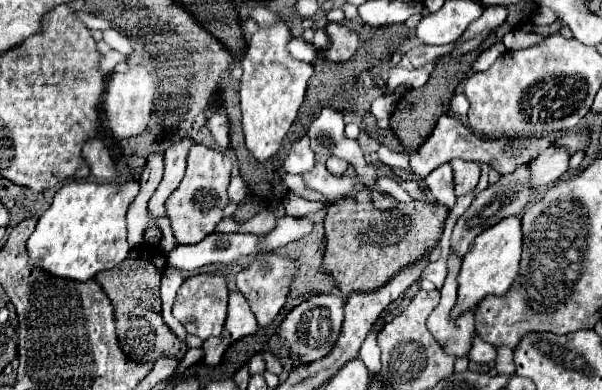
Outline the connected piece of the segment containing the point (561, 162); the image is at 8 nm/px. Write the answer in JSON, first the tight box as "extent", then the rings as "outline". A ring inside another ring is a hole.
{"extent":[528,147,570,189],"outline":[[[552,147],[550,151],[544,151],[538,159],[534,159],[534,163],[528,165],[530,185],[534,189],[540,189],[554,183],[556,179],[560,179],[562,173],[566,173],[568,161],[570,155],[566,155],[566,151],[562,151],[560,147]]]}

